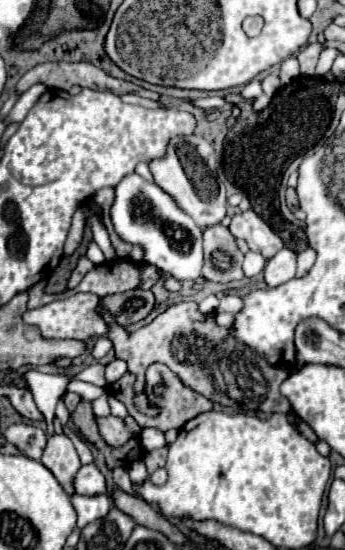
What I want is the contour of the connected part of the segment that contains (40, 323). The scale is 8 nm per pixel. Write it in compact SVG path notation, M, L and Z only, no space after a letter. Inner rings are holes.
M91 292L89 294L73 294L69 298L63 298L63 300L55 300L51 304L45 304L41 308L35 308L35 310L27 310L23 320L25 324L31 324L31 326L37 326L41 330L41 336L45 336L47 340L51 338L71 338L71 340L85 340L93 334L101 336L107 332L107 326L103 322L101 316L97 316L97 304L99 304L99 296L93 296Z

